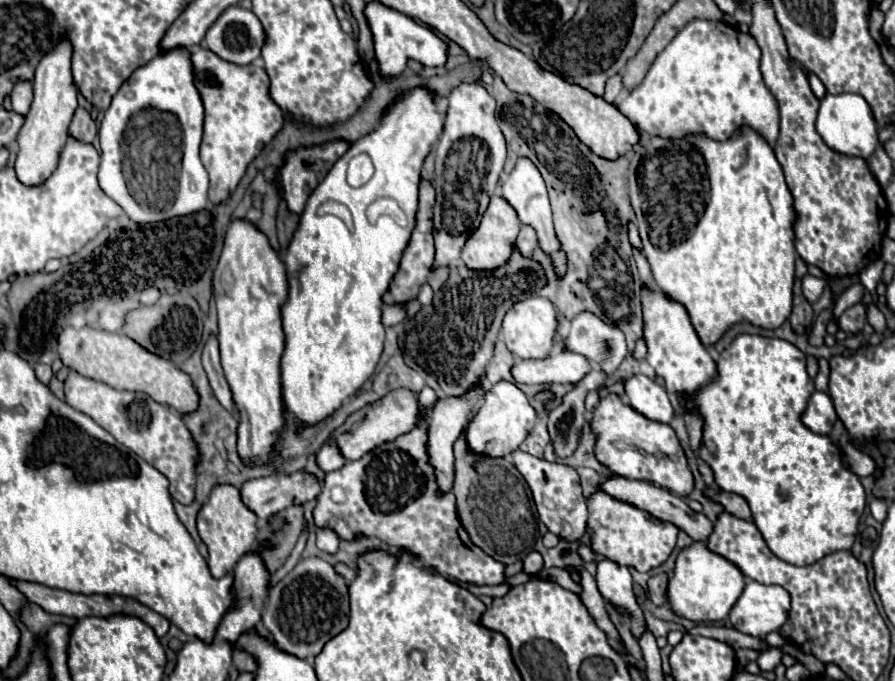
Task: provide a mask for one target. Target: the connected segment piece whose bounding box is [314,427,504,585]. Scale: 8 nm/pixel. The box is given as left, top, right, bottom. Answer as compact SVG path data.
M414 427L408 435L400 435L400 439L372 449L362 459L346 463L338 471L326 473L324 489L314 507L314 523L318 529L332 529L344 541L354 541L358 535L378 537L386 547L414 555L422 567L444 577L478 585L500 585L504 581L504 565L496 563L470 541L456 515L454 495L436 493L436 479L432 475L432 467L428 467L428 455L424 451L424 431L426 429L422 427Z

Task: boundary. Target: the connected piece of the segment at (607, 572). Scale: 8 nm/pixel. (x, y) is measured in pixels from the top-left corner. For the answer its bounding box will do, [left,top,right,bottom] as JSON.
[596,559,646,637]

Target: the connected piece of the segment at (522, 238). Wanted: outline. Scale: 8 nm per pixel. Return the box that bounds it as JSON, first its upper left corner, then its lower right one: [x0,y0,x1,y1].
[516,227,536,257]

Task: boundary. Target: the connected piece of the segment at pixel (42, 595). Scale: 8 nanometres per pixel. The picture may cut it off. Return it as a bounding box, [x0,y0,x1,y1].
[12,581,170,637]

